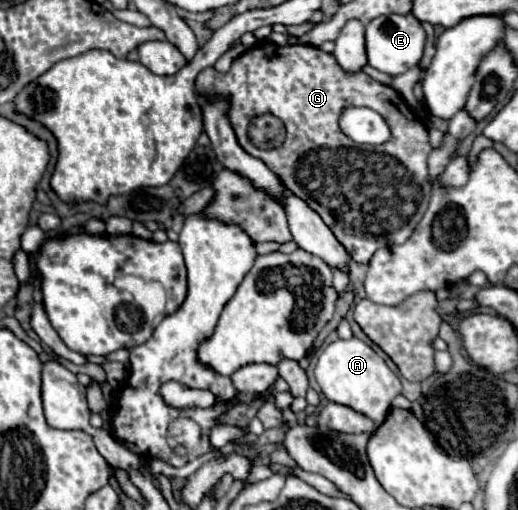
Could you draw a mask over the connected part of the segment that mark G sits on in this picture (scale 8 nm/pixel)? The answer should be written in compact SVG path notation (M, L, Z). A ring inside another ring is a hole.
M264 41L262 45L256 45L242 53L232 63L228 73L218 73L214 67L206 67L196 77L196 91L228 95L232 99L230 123L244 151L262 159L294 195L298 195L314 211L318 211L318 215L322 215L322 221L330 227L330 231L334 231L336 239L342 245L346 245L348 255L356 263L368 263L372 255L386 243L404 243L412 235L414 227L420 223L422 215L426 213L432 191L426 163L432 147L428 141L426 125L408 107L404 97L396 89L370 79L362 71L342 71L334 55L310 45L280 47L270 41ZM344 107L372 107L374 111L378 111L392 129L392 139L388 141L388 145L370 147L358 145L352 139L348 139L338 127L338 117ZM262 113L272 113L286 125L286 139L278 149L262 151L254 147L248 139L248 121Z

